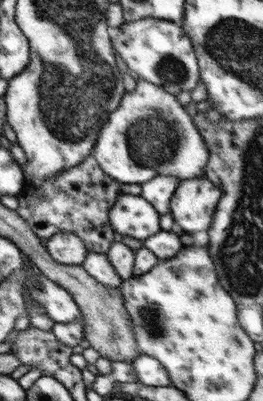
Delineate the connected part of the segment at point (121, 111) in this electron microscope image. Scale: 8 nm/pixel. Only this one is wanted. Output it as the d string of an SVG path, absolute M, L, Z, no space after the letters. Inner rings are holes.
M138 78L137 87L133 92L124 93L121 105L115 113L111 113L111 121L101 129L101 137L97 141L91 156L97 161L102 171L113 177L119 183L146 183L157 175L171 175L181 180L201 178L203 169L207 166L209 150L205 146L203 136L195 127L194 121L185 107L183 107L175 95L167 93L159 85L149 83Z

